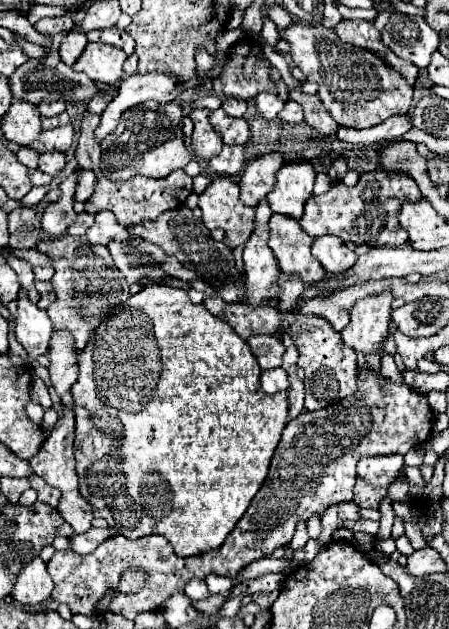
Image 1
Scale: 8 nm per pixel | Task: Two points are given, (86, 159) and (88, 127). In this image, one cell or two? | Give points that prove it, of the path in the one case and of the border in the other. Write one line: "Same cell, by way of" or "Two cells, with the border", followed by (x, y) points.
Same cell, by way of (84, 157)

